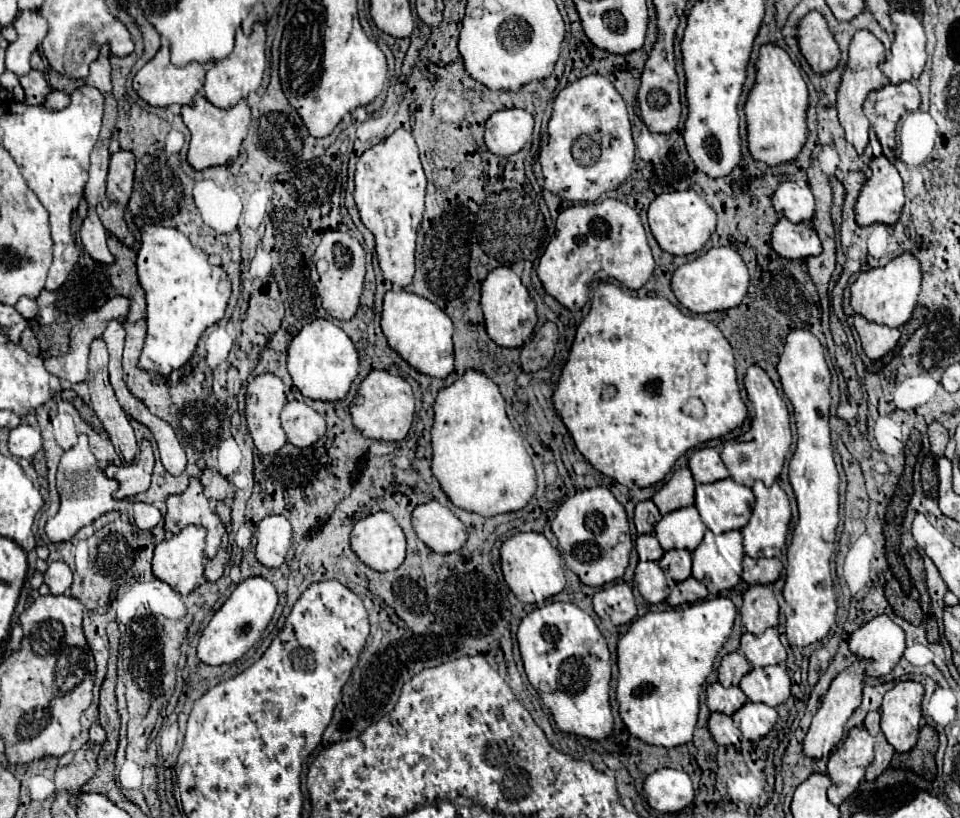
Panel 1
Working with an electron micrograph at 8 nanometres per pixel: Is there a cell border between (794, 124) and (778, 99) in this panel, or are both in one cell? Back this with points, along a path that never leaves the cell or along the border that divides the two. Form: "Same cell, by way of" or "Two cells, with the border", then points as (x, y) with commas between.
Same cell, by way of (796, 121)

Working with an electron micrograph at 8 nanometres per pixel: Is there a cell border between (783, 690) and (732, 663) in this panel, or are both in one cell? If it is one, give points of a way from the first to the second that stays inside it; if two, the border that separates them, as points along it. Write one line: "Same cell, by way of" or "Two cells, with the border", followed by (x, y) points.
Two cells, with the border (739, 687), (739, 684), (741, 683), (743, 676), (751, 672), (751, 670), (753, 670), (754, 667)

